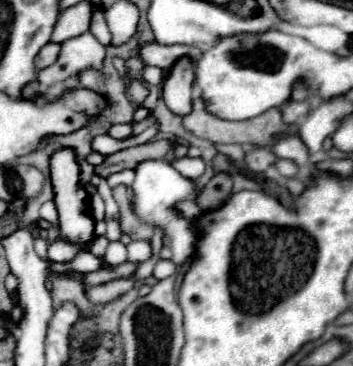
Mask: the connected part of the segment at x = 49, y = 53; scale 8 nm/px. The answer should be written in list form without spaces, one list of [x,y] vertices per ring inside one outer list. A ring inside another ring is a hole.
[[[46,44],[40,52],[38,52],[38,56],[36,56],[36,60],[34,60],[34,64],[36,64],[36,70],[44,70],[44,68],[48,68],[48,66],[52,66],[54,62],[56,62],[56,58],[58,58],[58,52],[60,52],[60,44]]]

